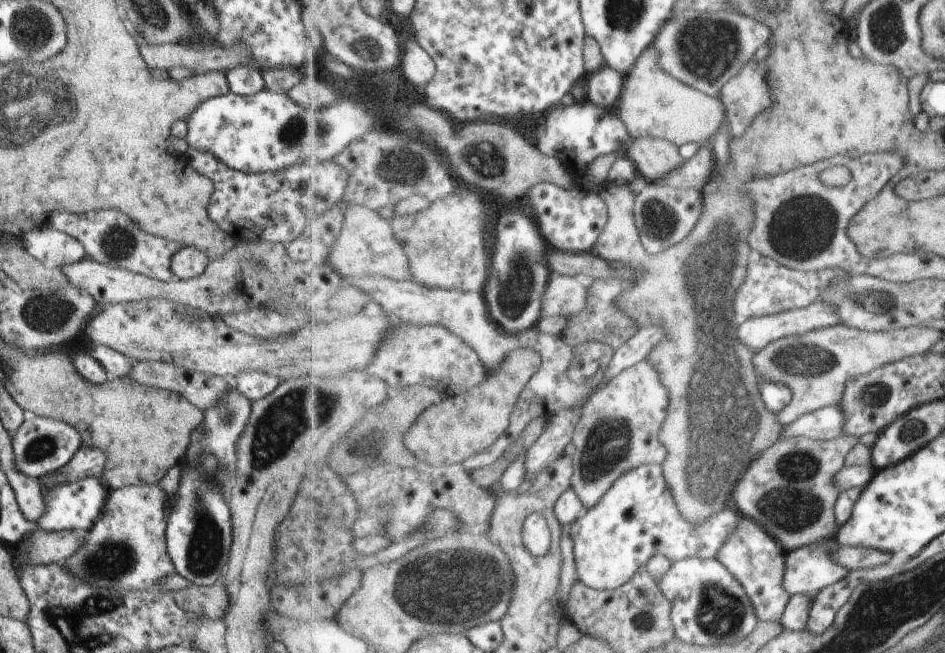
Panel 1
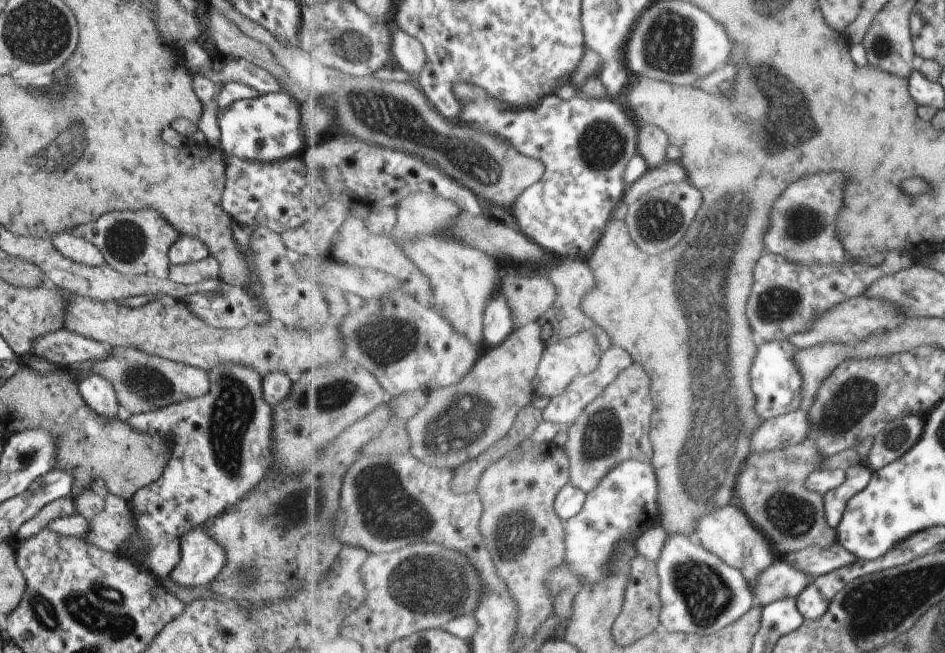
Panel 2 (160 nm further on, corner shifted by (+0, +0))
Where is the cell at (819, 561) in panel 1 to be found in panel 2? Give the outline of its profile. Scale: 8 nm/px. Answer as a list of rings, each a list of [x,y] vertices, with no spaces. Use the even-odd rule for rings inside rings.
[[[776,560],[754,583],[748,580],[748,587],[756,596],[758,606],[763,608],[783,599],[798,597],[812,580],[813,577],[793,568],[785,560]]]

